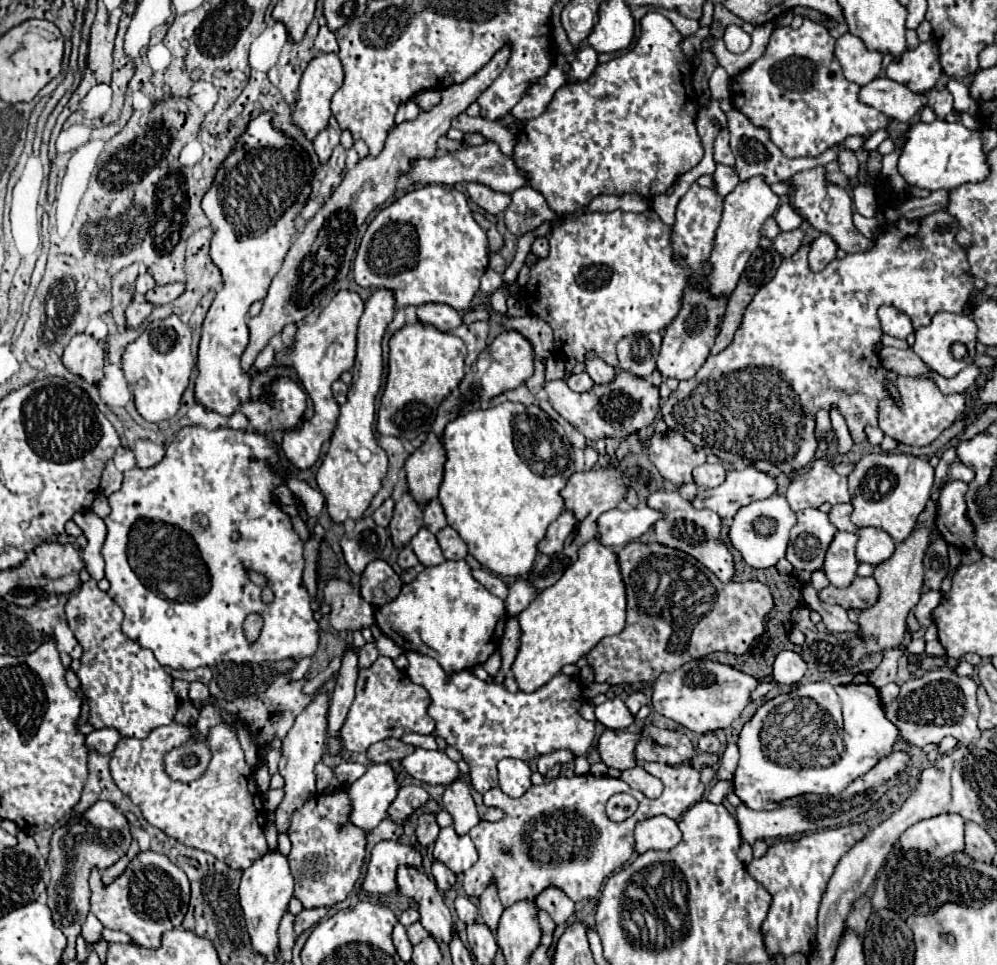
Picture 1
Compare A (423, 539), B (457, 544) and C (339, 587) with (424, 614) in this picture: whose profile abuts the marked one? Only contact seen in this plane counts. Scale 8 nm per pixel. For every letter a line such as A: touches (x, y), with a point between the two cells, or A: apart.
A: touches (435, 564)
B: touches (455, 560)
C: touches (374, 615)

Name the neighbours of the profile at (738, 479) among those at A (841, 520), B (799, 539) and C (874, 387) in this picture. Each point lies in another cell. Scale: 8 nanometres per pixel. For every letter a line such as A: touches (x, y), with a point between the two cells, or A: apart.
A: apart
B: apart
C: touches (755, 467)

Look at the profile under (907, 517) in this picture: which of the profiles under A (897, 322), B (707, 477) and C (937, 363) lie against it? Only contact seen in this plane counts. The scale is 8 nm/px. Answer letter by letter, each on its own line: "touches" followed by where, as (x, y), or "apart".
A: apart
B: apart
C: apart

